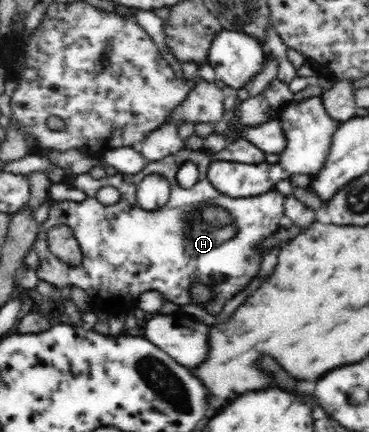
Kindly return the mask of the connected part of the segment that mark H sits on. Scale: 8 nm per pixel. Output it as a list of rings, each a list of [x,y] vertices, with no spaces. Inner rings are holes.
[[[242,137],[228,143],[224,150],[217,153],[210,153],[204,149],[193,150],[187,146],[178,150],[176,154],[166,156],[163,160],[148,162],[138,174],[116,173],[113,176],[106,176],[100,180],[93,179],[90,173],[78,174],[74,178],[71,187],[83,190],[86,193],[86,200],[83,202],[52,202],[49,214],[45,222],[38,228],[36,240],[32,248],[39,256],[39,266],[35,269],[35,274],[39,280],[48,282],[57,290],[65,286],[78,286],[92,296],[100,306],[107,304],[116,305],[117,308],[128,312],[132,304],[136,303],[140,294],[148,290],[160,291],[166,300],[170,300],[177,305],[184,305],[191,302],[189,293],[190,284],[194,277],[203,283],[212,274],[221,274],[222,283],[212,284],[212,298],[208,300],[206,308],[210,314],[219,314],[224,300],[233,298],[239,291],[244,290],[246,284],[257,276],[258,267],[262,261],[263,250],[261,250],[261,240],[272,234],[285,221],[284,201],[285,196],[280,194],[276,188],[264,192],[254,197],[240,198],[238,201],[218,193],[218,191],[207,180],[207,170],[209,164],[214,161],[232,161],[244,164],[258,164],[266,158],[266,153],[252,141]],[[191,160],[199,170],[199,179],[192,188],[183,188],[175,180],[175,173],[184,162]],[[159,174],[168,180],[170,187],[169,200],[166,205],[158,210],[142,210],[136,200],[137,186],[142,182],[144,176]],[[104,186],[114,186],[120,192],[120,201],[114,205],[102,205],[98,202],[96,194]],[[54,226],[69,226],[76,237],[81,248],[82,262],[78,266],[69,266],[64,261],[55,258],[48,248],[47,234]]]

